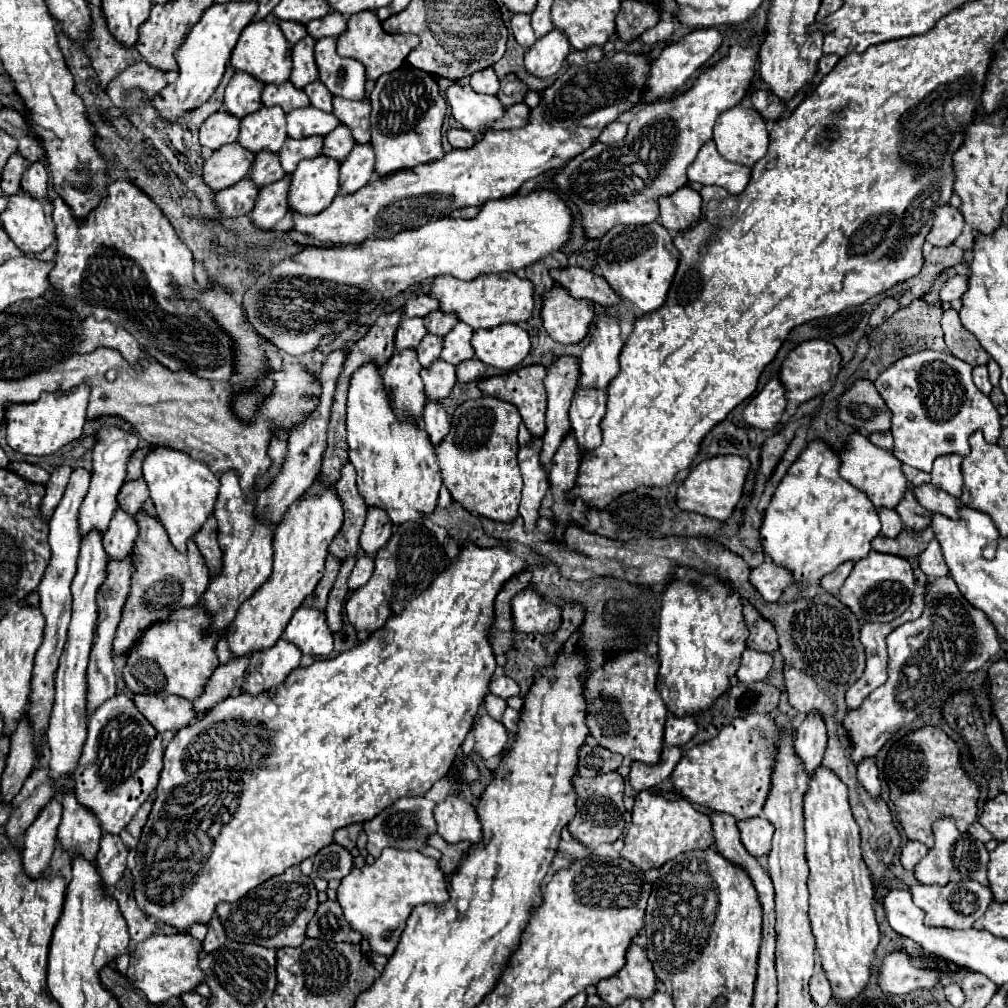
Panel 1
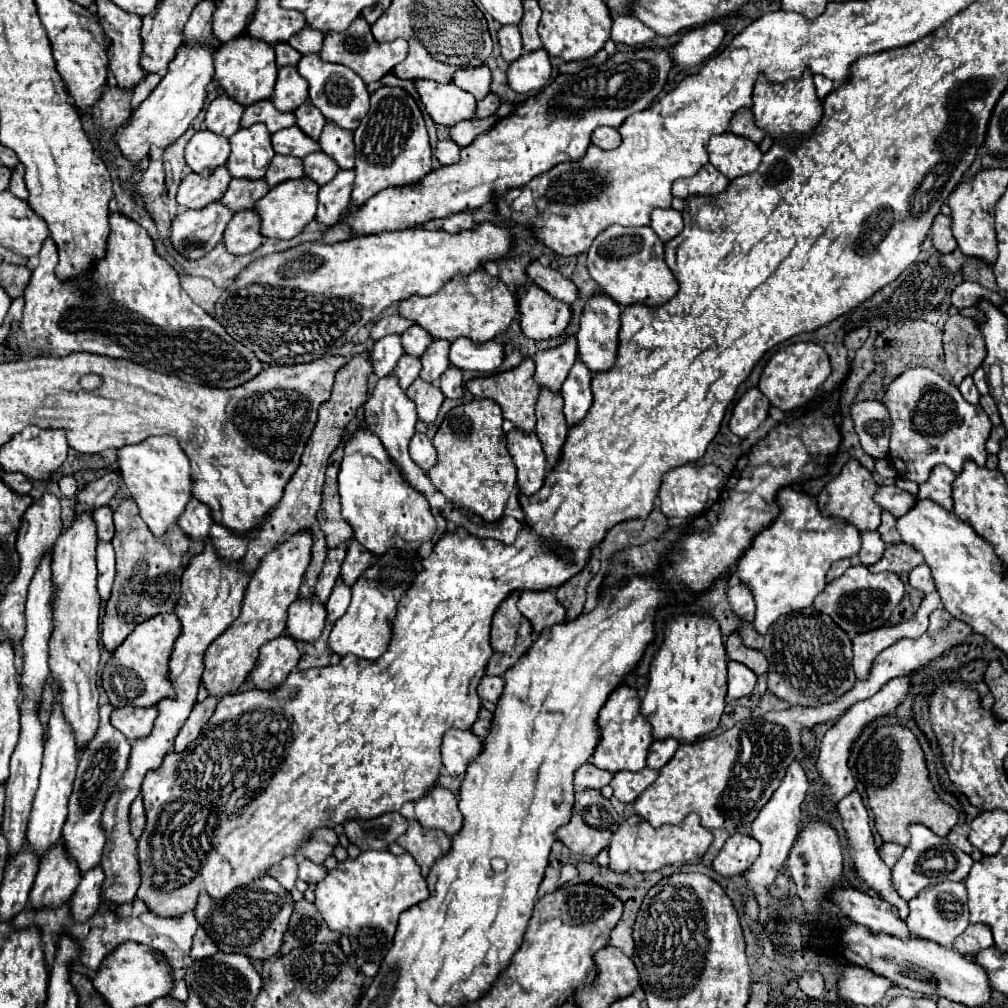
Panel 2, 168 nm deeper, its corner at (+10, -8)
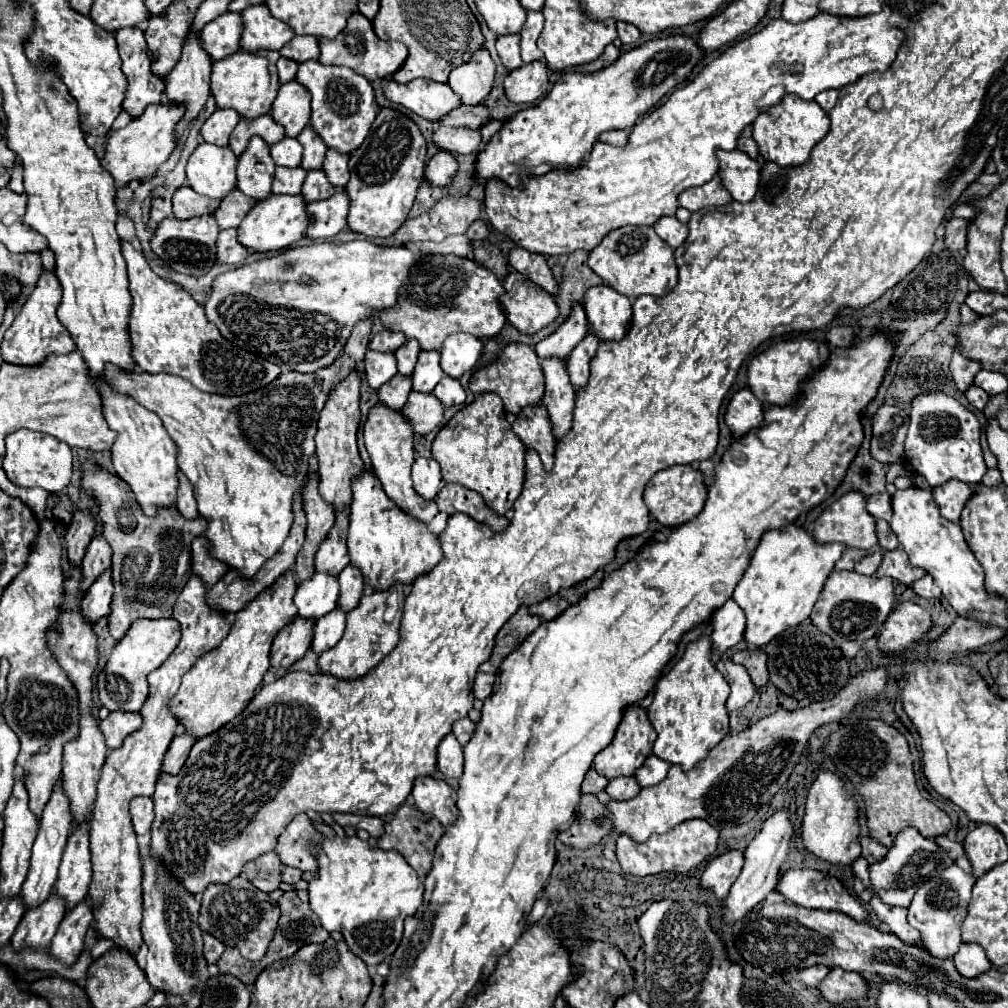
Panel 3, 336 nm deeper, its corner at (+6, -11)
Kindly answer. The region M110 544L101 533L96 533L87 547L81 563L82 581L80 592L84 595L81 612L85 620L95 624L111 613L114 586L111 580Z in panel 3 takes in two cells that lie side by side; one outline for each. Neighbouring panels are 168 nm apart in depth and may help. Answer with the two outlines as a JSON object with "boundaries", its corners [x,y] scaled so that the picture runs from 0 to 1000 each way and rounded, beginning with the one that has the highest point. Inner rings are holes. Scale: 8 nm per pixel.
{"boundaries":[[[[95,529],[86,543],[85,550],[80,559],[81,576],[79,581],[80,589],[84,589],[87,583],[92,581],[98,570],[110,564],[111,547],[109,540],[100,529]]],[[[106,564],[94,574],[92,581],[87,583],[80,598],[80,607],[84,615],[94,619],[100,612],[110,608],[110,596],[113,581],[110,575],[110,564]]]]}

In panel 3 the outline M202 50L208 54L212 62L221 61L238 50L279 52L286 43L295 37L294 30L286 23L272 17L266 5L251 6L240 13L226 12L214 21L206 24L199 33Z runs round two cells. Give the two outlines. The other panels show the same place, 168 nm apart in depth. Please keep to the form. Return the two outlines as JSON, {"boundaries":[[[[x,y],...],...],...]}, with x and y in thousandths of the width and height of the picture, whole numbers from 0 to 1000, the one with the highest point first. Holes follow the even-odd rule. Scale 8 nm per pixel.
{"boundaries":[[[[264,5],[249,6],[238,12],[240,35],[238,49],[241,51],[277,52],[293,37],[292,30],[284,23],[270,17]]],[[[221,13],[198,31],[200,50],[206,54],[210,62],[219,61],[235,53],[238,50],[240,28],[238,13]]]]}

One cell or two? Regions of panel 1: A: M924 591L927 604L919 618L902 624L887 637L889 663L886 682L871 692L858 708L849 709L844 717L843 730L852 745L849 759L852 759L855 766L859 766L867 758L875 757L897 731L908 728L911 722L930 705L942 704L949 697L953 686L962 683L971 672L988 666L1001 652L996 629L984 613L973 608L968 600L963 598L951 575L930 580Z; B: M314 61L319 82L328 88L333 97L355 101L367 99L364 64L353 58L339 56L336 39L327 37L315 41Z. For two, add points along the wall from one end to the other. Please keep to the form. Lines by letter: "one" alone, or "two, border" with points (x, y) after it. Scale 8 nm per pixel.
A: one
B: one

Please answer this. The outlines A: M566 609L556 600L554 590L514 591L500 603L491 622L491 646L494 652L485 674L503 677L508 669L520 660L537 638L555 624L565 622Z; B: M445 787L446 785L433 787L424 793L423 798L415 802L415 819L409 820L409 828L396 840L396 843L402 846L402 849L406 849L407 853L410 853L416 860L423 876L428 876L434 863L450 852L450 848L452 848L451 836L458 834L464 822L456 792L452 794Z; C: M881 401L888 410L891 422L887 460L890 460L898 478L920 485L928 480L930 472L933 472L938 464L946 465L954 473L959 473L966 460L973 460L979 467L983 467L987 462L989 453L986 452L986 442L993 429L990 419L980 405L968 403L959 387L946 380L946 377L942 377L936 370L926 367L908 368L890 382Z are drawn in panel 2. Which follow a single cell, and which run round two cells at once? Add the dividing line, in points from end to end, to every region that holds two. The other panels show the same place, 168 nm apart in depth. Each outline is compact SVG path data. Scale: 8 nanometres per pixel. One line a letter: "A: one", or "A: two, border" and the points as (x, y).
A: two, border (521, 591), (516, 607), (529, 622), (534, 637)
B: two, border (415, 818), (423, 827), (443, 831), (450, 837)
C: one

